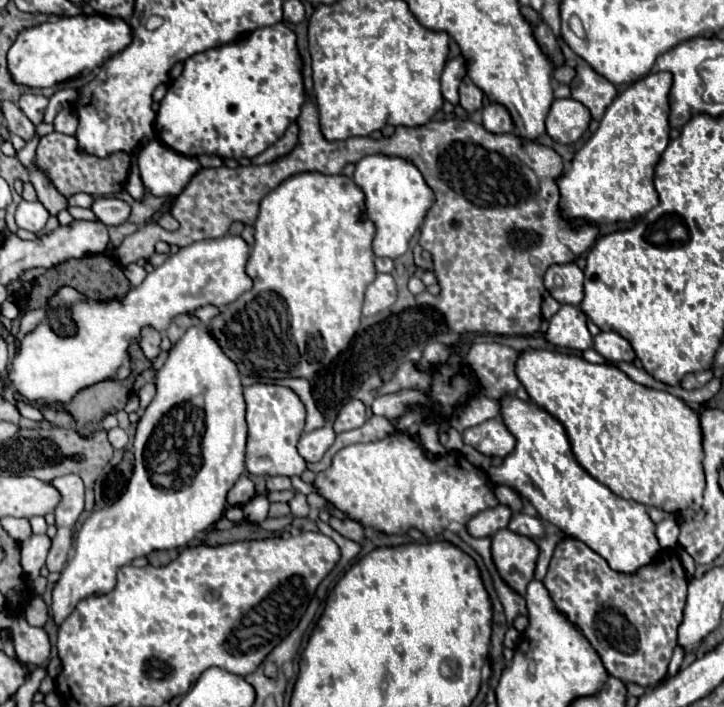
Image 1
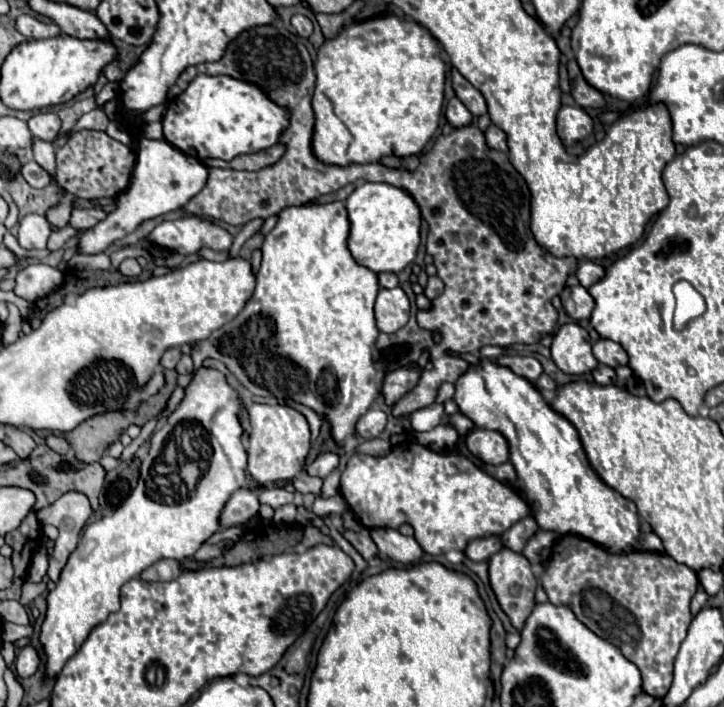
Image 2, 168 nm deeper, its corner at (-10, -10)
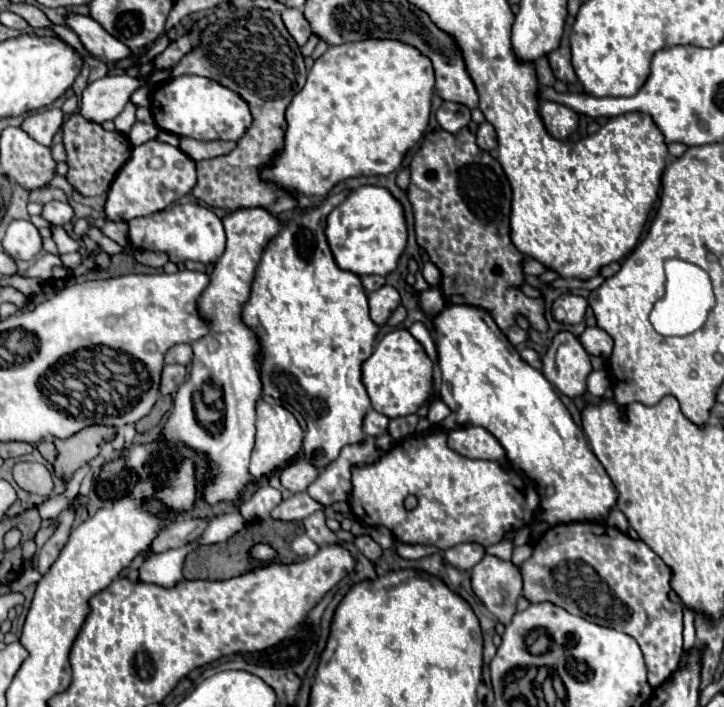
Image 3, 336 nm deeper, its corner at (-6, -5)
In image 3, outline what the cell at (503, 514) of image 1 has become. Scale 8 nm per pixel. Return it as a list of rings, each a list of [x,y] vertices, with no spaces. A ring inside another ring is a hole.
[[[461,543],[445,551],[445,563],[453,565],[455,569],[469,571],[473,569],[485,555],[485,547],[481,543]]]

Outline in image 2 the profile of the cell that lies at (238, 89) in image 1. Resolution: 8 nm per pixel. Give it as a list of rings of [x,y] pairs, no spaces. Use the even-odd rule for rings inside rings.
[[[199,74],[183,94],[167,102],[163,134],[169,144],[199,160],[231,160],[239,154],[253,154],[277,144],[287,122],[289,112],[273,104],[257,86],[229,76]]]

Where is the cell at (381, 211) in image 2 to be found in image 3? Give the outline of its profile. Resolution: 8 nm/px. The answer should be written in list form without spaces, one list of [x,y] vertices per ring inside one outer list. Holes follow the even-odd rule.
[[[363,185],[351,191],[347,199],[327,215],[325,233],[337,265],[357,275],[387,275],[395,271],[407,245],[403,205],[385,187],[375,185]]]

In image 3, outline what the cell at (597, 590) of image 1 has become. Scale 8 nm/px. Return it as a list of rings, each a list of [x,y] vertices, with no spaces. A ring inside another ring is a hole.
[[[569,523],[555,525],[543,533],[535,543],[533,555],[519,567],[523,575],[523,595],[531,603],[551,601],[571,615],[579,615],[591,623],[611,627],[633,637],[643,655],[649,671],[649,685],[657,689],[669,675],[677,669],[679,657],[683,653],[683,607],[669,599],[671,589],[671,567],[653,553],[641,539],[631,539],[619,529],[607,523]]]

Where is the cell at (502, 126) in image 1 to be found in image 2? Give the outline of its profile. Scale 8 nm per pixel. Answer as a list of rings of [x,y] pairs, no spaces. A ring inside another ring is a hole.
[[[489,126],[485,130],[485,138],[487,138],[487,146],[491,146],[493,150],[501,150],[501,152],[507,152],[507,136],[503,130],[499,130],[497,126]]]

